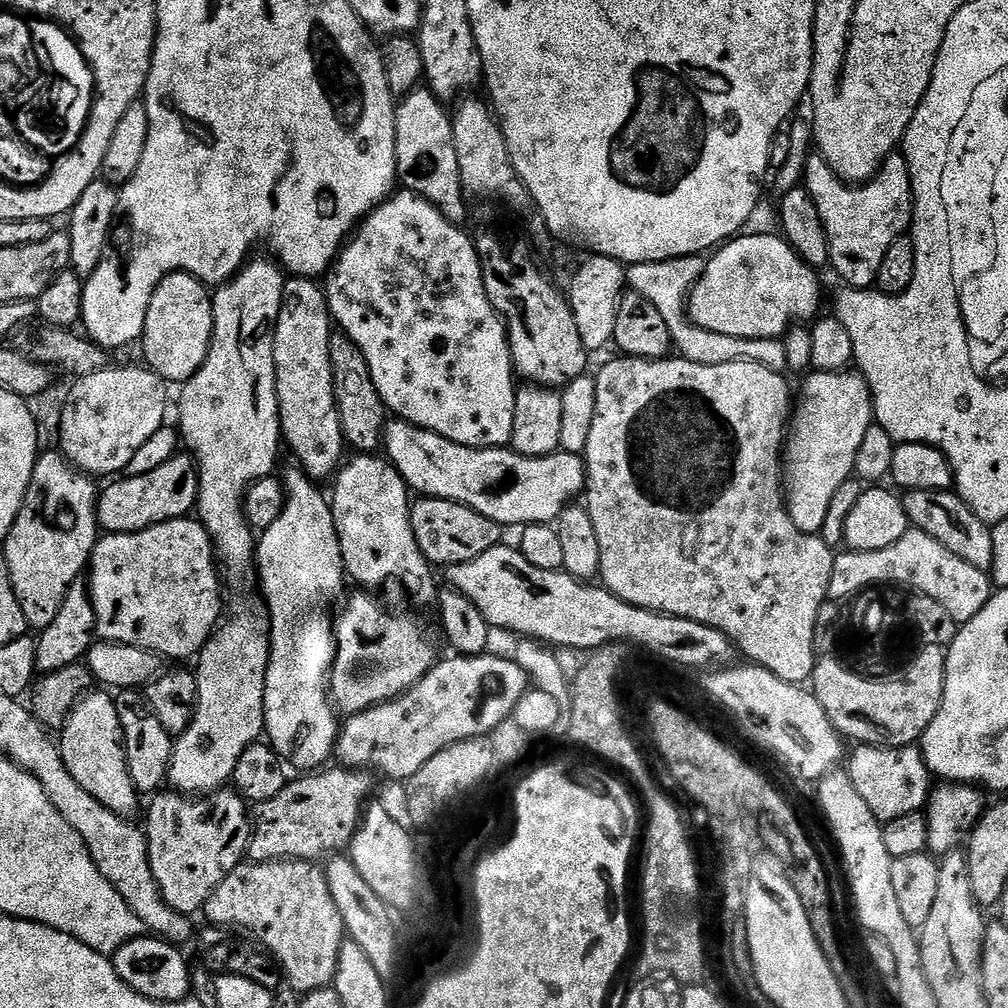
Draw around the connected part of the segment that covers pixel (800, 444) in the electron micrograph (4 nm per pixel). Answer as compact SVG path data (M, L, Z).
M813 371L808 378L790 416L790 431L782 453L782 487L794 526L819 534L838 486L853 479L858 446L862 446L866 430L873 427L874 417L872 392L864 377L855 371Z

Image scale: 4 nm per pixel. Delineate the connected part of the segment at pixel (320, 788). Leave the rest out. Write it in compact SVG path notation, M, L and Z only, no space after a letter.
M343 766L329 767L327 770L316 770L311 774L304 774L301 780L285 783L282 791L274 798L270 798L270 802L262 802L255 805L254 811L250 816L250 835L248 838L247 859L252 862L275 862L278 860L303 860L305 862L319 861L319 856L323 858L331 857L333 854L340 854L351 845L352 836L356 833L356 829L362 819L362 813L365 811L366 805L369 803L368 795L372 792L372 784L368 780L364 780L365 773L360 770L353 770Z

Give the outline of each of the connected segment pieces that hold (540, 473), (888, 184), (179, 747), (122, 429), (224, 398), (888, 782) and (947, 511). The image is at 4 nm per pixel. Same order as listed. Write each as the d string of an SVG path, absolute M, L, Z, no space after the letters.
M392 418L385 423L382 433L382 448L389 464L393 464L398 474L407 482L413 493L433 500L453 500L486 518L495 524L552 524L562 514L562 510L577 499L576 495L586 488L583 455L559 451L549 456L530 458L512 451L511 447L502 448L467 448L450 442L425 428L416 428L405 420Z
M812 154L808 165L804 168L803 187L808 189L810 198L814 198L814 206L818 206L818 218L824 227L828 239L828 258L833 268L847 287L852 290L868 290L875 285L878 266L882 266L882 258L886 258L886 250L899 236L905 235L912 227L912 183L910 170L903 154L886 157L884 165L876 171L871 180L859 185L849 186L830 170L828 164L818 154Z
M236 604L232 612L233 616L229 620L227 617L204 643L204 649L195 661L196 709L188 729L175 737L172 765L168 768L167 783L181 794L211 794L223 789L232 779L238 758L265 735L264 671L268 666L270 632L265 621L260 621L246 605Z
M109 366L89 376L79 377L64 400L58 448L73 468L89 477L112 478L123 473L136 451L159 428L165 427L169 385L151 368L139 367Z
M249 259L232 279L215 289L212 298L214 330L206 362L202 362L198 371L179 389L178 435L183 447L195 460L198 474L198 494L194 512L208 531L208 537L212 539L223 583L227 587L229 584L236 592L246 591L248 583L255 581L258 576L254 563L257 541L244 516L244 495L248 493L251 484L264 476L273 475L272 467L276 464L276 455L279 454L280 448L282 452L280 403L276 393L272 334L276 331L278 314L282 307L286 276L279 263L271 259L256 259Z
M861 744L853 749L846 765L848 777L877 820L887 822L902 818L902 814L919 812L927 805L934 780L919 747L876 748L873 744Z
M905 491L902 499L908 515L908 523L912 528L930 534L930 538L938 538L938 542L942 542L942 546L946 546L950 550L950 554L958 554L958 558L970 562L970 566L985 570L991 569L994 552L992 528L978 519L965 506L964 501L956 495L955 491Z

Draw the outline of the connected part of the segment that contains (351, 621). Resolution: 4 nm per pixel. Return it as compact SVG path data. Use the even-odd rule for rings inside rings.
M375 595L352 596L334 620L334 660L340 664L340 677L334 680L334 704L341 713L364 712L410 691L437 663L436 648L428 632L412 616L391 616L375 600Z

